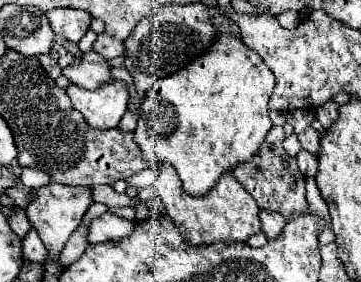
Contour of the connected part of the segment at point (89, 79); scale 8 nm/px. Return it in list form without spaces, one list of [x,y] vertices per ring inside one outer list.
[[[88,51],[78,67],[64,67],[64,77],[82,89],[98,89],[112,81],[108,59],[96,51]]]

